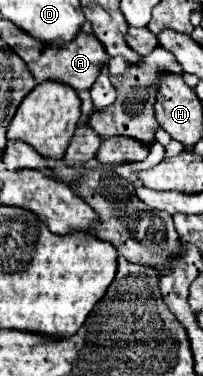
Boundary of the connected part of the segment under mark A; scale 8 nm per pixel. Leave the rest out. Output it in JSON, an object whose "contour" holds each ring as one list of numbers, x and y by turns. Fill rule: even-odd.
{"contour":[[79,31,75,35,75,39,71,39,71,41,63,43,63,45,59,43,59,45,47,47,41,53,41,57,35,63,29,65,29,69,35,75,37,83,41,83,45,79,53,79,53,81,67,83,67,85,71,85,77,91,83,91,83,89,91,89,91,85,97,81,97,77,101,75,101,69,107,63,109,63,109,55,107,55,105,47,101,45,101,41,97,41,93,33]]}

